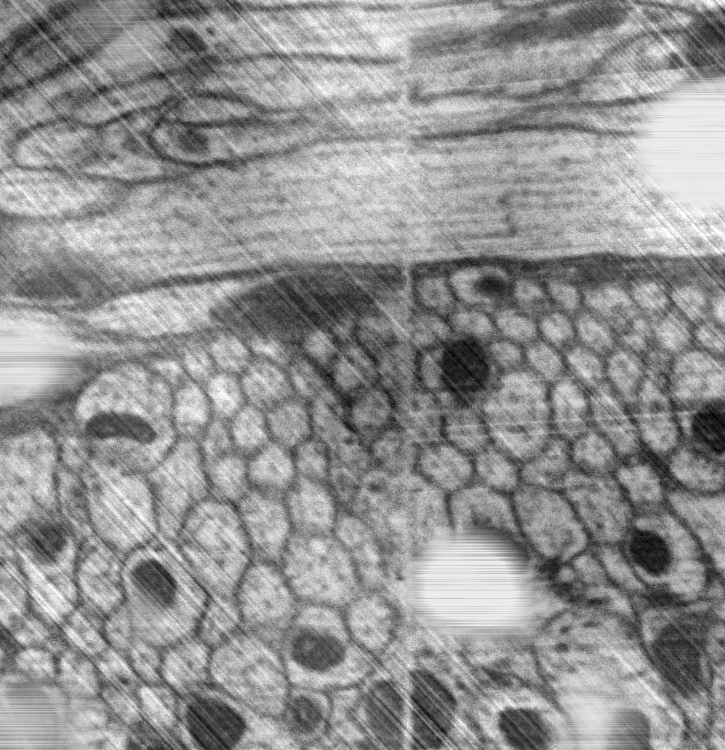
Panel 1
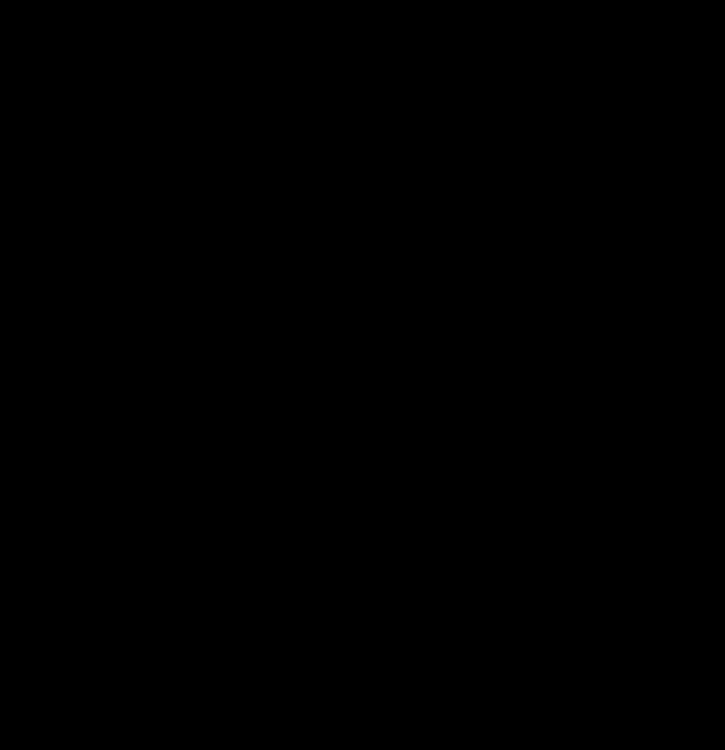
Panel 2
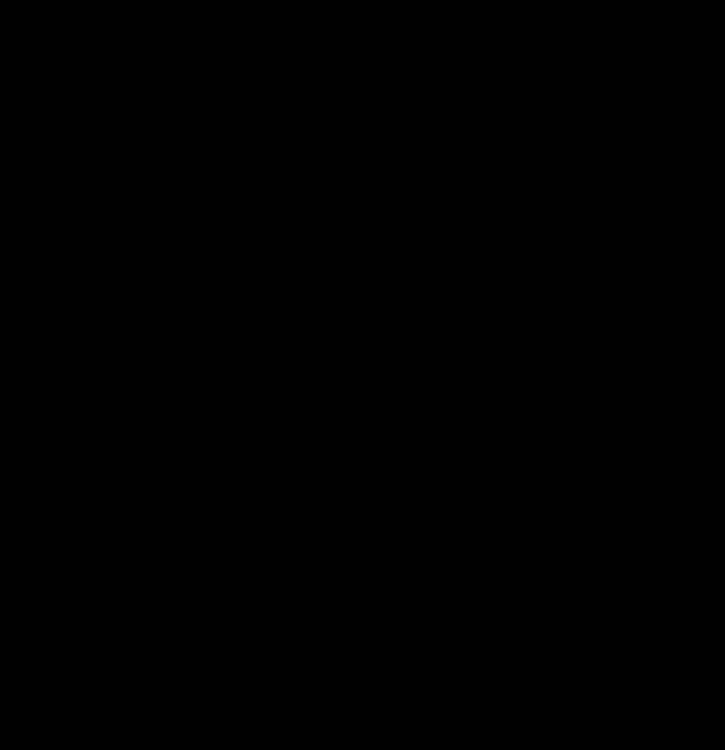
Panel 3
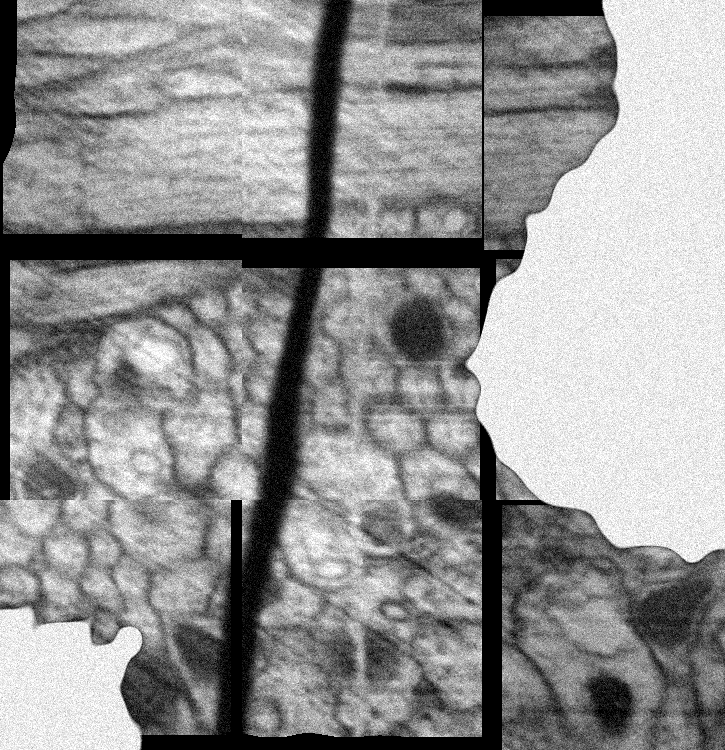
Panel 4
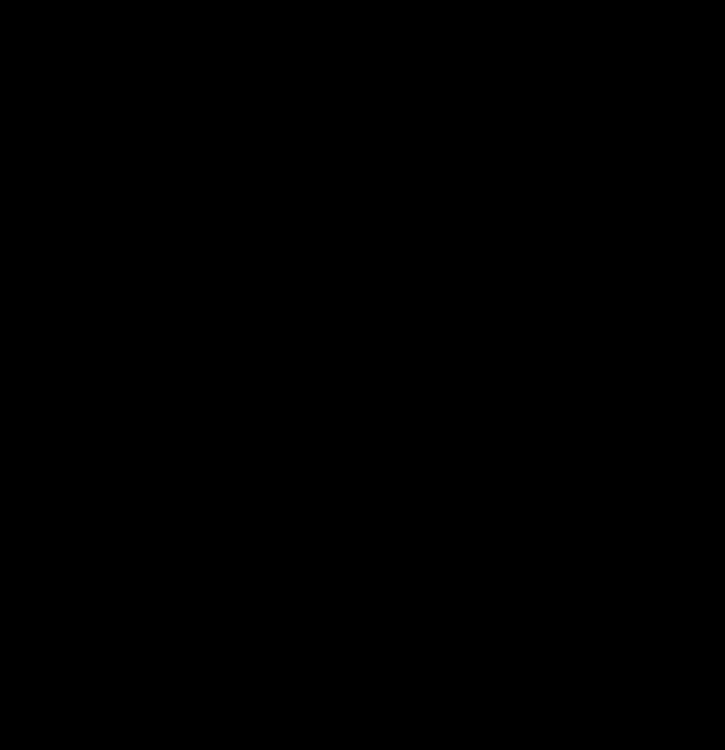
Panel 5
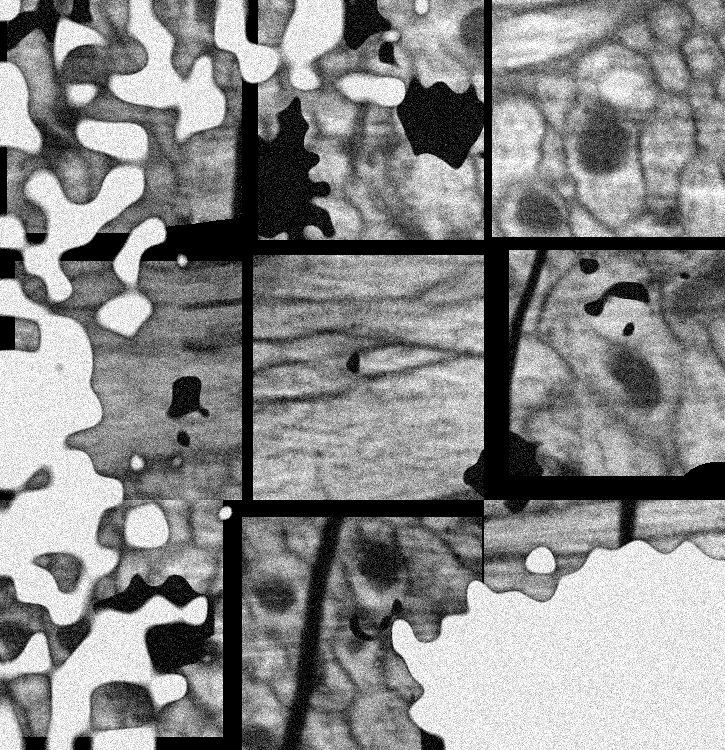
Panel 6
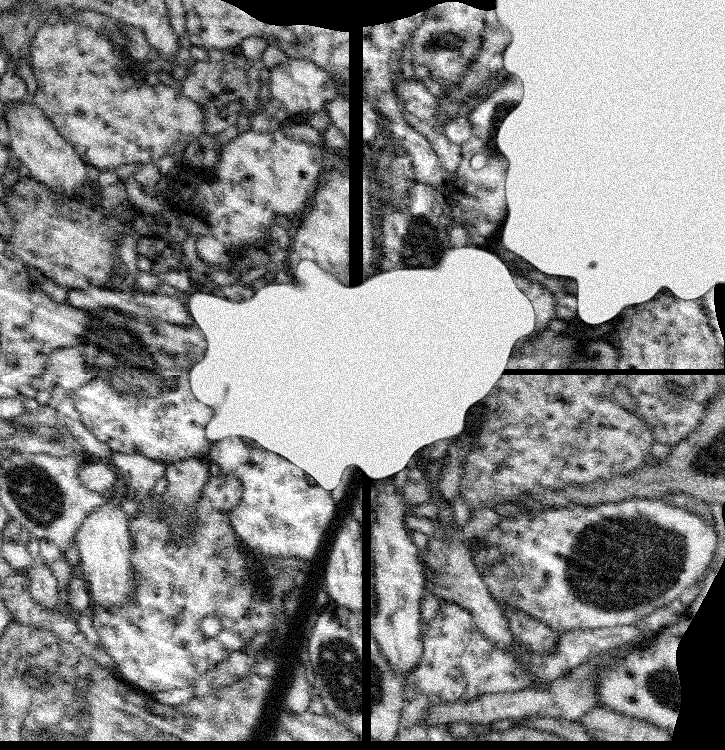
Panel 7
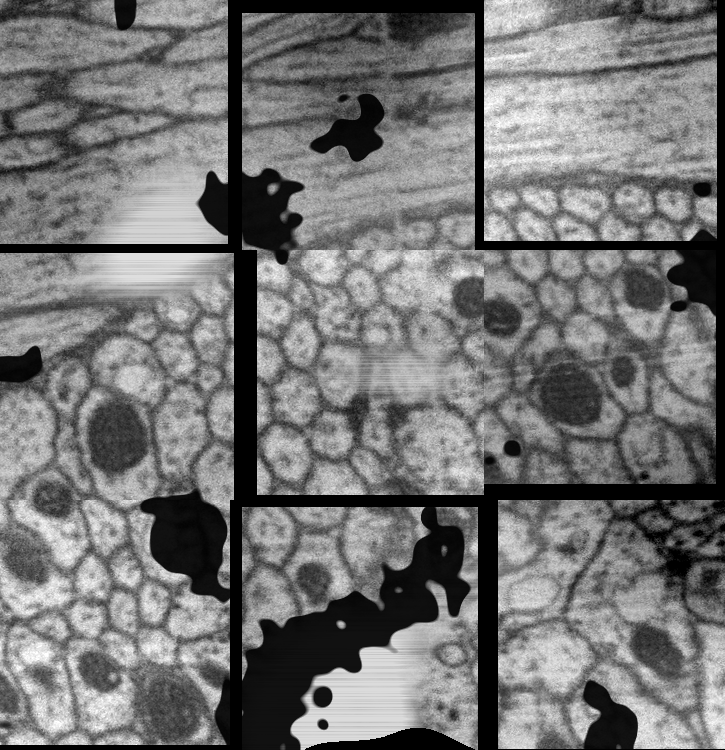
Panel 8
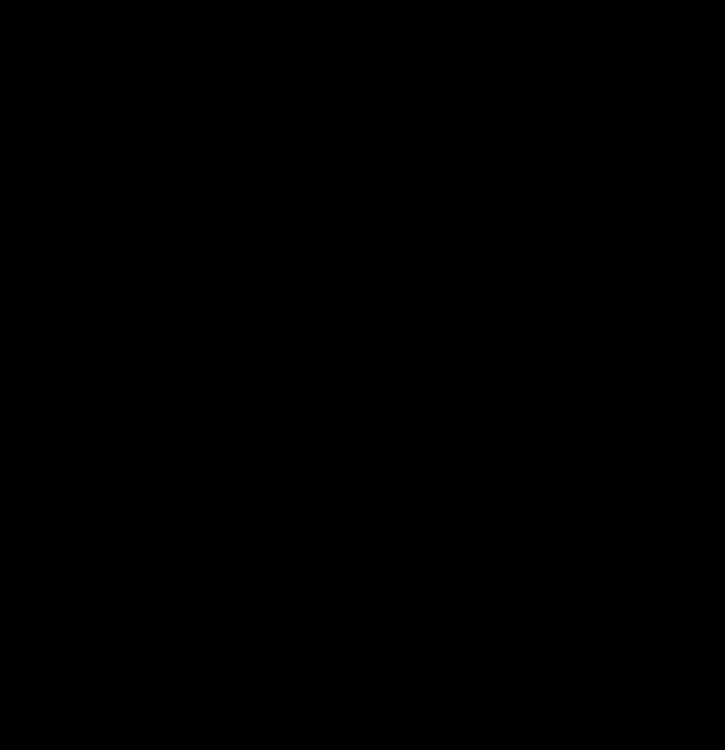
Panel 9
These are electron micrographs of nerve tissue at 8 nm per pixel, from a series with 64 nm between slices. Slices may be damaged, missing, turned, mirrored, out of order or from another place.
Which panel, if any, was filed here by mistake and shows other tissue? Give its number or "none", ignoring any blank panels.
7

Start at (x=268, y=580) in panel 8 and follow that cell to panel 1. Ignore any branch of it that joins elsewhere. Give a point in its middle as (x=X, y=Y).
(x=228, y=664)

